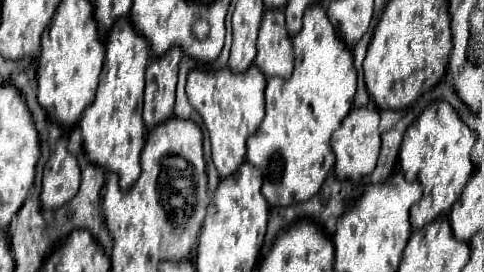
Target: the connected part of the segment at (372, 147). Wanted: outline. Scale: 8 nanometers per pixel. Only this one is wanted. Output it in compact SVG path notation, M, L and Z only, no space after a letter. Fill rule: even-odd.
M355 107L349 111L349 115L343 119L339 129L331 137L331 147L333 147L333 153L337 157L337 163L335 163L337 177L359 179L359 177L371 173L371 169L375 169L375 161L379 157L379 145L381 145L377 125L379 125L377 111L371 111L367 107Z

